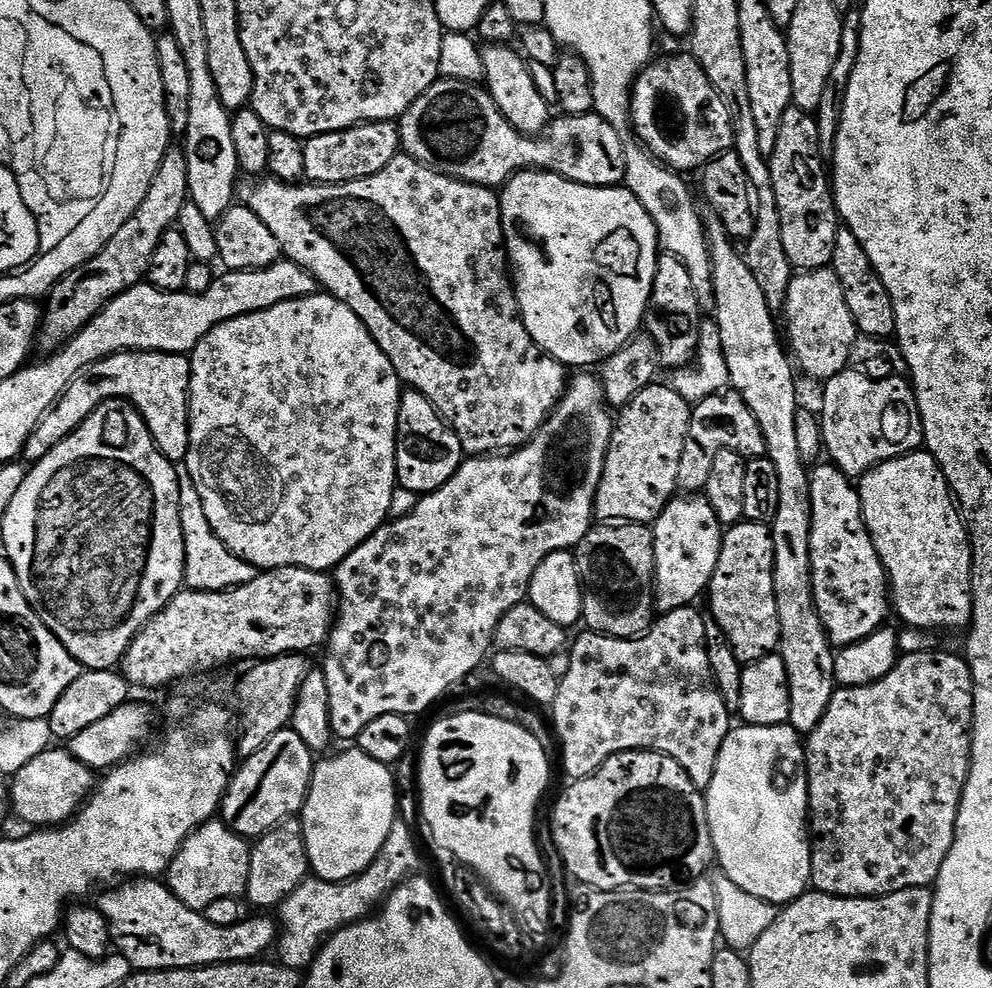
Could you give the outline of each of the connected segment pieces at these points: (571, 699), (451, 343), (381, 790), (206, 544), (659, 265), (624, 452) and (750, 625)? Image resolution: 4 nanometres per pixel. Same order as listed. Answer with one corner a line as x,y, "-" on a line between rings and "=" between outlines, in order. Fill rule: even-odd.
695,607
679,608
673,612
665,612
653,623
647,633
642,636
633,636
630,640
623,640
617,636
603,636
601,632
581,631
580,637
573,639
570,644
568,657
570,658
570,670
566,670
566,674
560,677
560,685
558,686
558,694
554,698
554,702
550,705
551,723
554,725
555,735
558,737
558,744
561,744
560,752
564,755
564,772
573,781
584,780
587,776
592,776
606,763
611,756
617,756
623,752
638,752
641,750
651,750
653,752
661,752
663,756
674,758
674,762
678,762
678,766
682,766
682,770
686,770
686,774
694,782
694,786
698,786
702,790
707,790
710,782
714,778
714,770
718,766
718,754
722,750
722,742
726,742
730,731
730,714
726,710
726,702
722,702
722,694
716,685
716,679
712,676
710,670
710,654
706,646
706,619
705,613
695,612
=
401,154
392,161
390,161
386,167
382,170
378,170
378,174
374,174
370,178
362,178
361,180
355,180
354,182
346,182
345,184
314,184
311,182
286,184
283,180
275,178
264,178
256,184
248,192
248,200
246,200
246,207
250,210
254,210
254,214
258,214
258,218
262,218
262,222
266,222
267,228
270,229
270,234
274,234
274,238
278,238
278,246
281,253
287,259
293,260
298,266
302,266
302,270
306,270
309,274
316,279
317,285
327,295
334,296
336,299
342,301
346,306
350,306
350,310
354,310
354,314
358,314
358,318
362,323
370,330
370,334
374,338
374,342
378,342
378,346
386,354
386,358
390,358
390,362
394,366
394,370
400,375
401,381
411,391
421,392
426,394
426,398
430,398
430,402
434,402
434,406
443,416
444,421
452,427
458,434
458,438
462,442
465,453
472,458
480,458
485,454
504,454
509,450
515,450
524,447
529,444
534,437
538,434
538,430
543,428
549,416
551,416
553,410
557,404
560,403
561,398
564,397
565,391
570,383
569,373
566,371
565,365
557,362
550,354
546,354
537,344
534,342
534,338
530,338
530,334
526,330
524,320
520,316
520,304
514,298
514,280
510,275
510,261
508,259
508,250
504,247
504,227
500,221
500,197
493,189
482,186
481,184
471,184
465,180
459,180
458,178
450,178
446,174
441,172
435,172
430,166
426,166
422,162
418,162
413,156
407,154
=
359,747
349,748
352,748
349,752
340,752
337,756
325,755
321,759
325,760
313,767
302,813
308,867
316,878
331,883
352,880
366,871
378,858
398,819
393,769
382,762
374,762
374,758
=
187,463
176,464
176,477
180,487
180,521
184,535
184,582
188,588
199,592
225,592
227,588
237,588
253,580
258,569
238,558
214,534
210,522
206,522
206,510
202,510
202,498
194,478
190,478
=
661,255
656,262
654,286
648,299
646,332
657,344
660,363
665,369
668,367
668,370
675,370
695,361
701,323
702,309
694,294
690,270
686,270
678,258
=
653,382
627,405
614,420
602,482
596,491
595,519
600,522
651,525
677,495
678,462
690,426
692,408
667,383
=
741,522
725,531
718,566
714,566
714,578
708,583
707,600
712,607
711,619
722,626
741,665
753,664
779,649
778,606
774,602
774,542
769,525

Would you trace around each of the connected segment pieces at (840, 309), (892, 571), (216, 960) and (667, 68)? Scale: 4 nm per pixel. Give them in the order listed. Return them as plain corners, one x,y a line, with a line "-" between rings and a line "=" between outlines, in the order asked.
831,266
793,275
786,294
783,319
788,323
786,344
795,367
801,373
804,371
819,382
826,382
849,367
850,350
858,333
850,306
846,306
846,294
842,294
842,282
838,282
838,274
834,274
=
926,450
907,452
905,456
896,456
892,460
882,462
876,468
872,468
858,480
858,499
862,502
862,510
859,515
866,522
870,538
874,542
874,550
878,550
878,558
882,562
884,572
888,575
890,589
890,604
905,621
909,628
922,628
925,630
937,630
936,628
964,628
972,623
972,537
968,535
968,526
964,523
959,507
948,487
946,478
940,469
940,463
=
128,878
123,882
117,883
115,886
109,887
107,890
99,893
100,901
98,901
98,907
100,913
106,918
108,923
108,935
111,943
114,945
115,951
121,956
125,956
129,962
132,963
133,969
141,972
157,972
158,970
170,970
171,968
205,968
211,964
242,964
245,962
256,962
261,959
260,956
268,947
270,949
277,943
278,939
278,924
275,919
272,920
271,915
268,914
252,914
249,918
241,918
234,926
214,926
214,922
210,922
204,917
203,911
196,911
191,909
190,906
186,906
175,896
175,894
168,887
167,883
161,882
156,878
=
691,54
672,56
665,64
649,63
632,85
632,110
630,124
643,144
661,164
680,174
688,174
691,168
699,169
715,156
733,151
732,139
734,130
730,122
730,110
726,110
726,102
718,98
718,90
710,86
710,78
702,70
702,66

